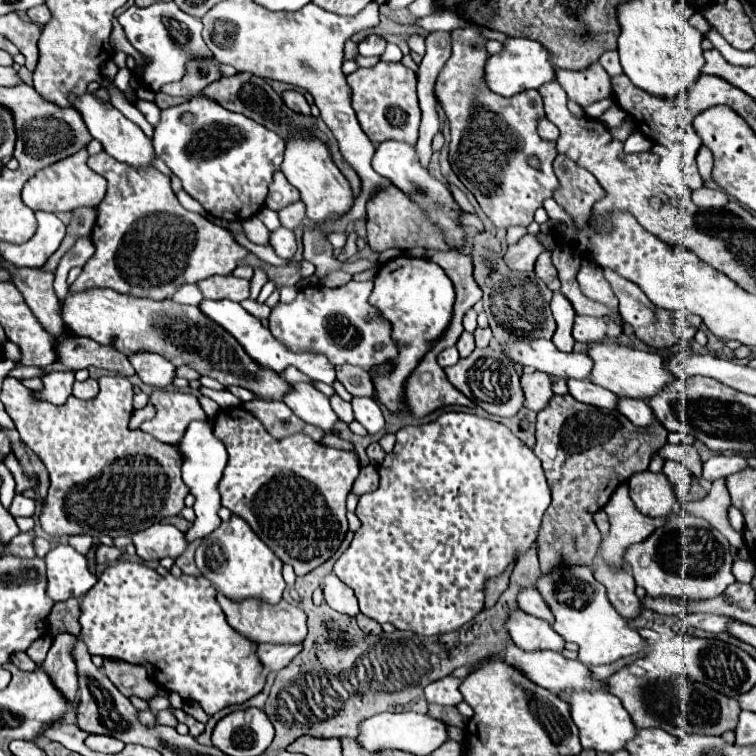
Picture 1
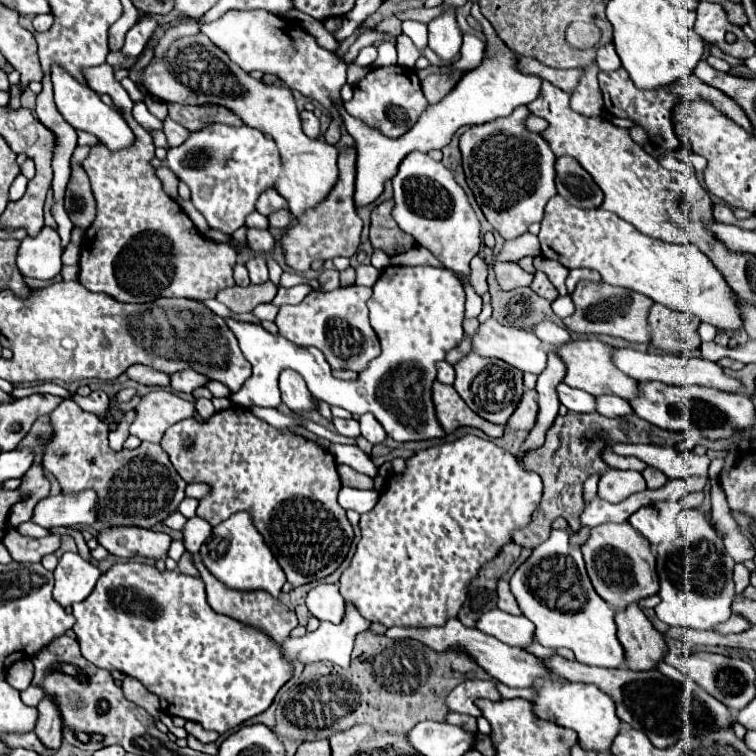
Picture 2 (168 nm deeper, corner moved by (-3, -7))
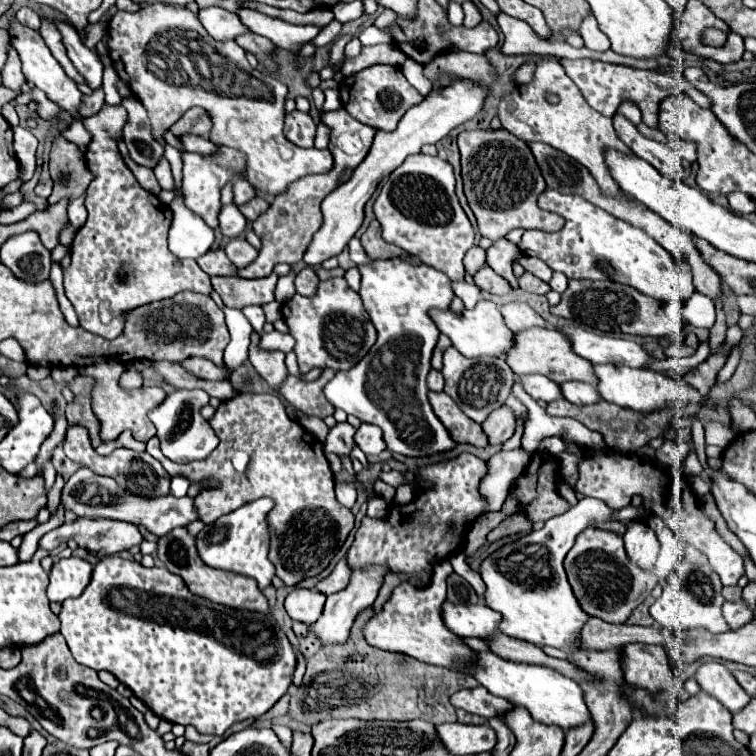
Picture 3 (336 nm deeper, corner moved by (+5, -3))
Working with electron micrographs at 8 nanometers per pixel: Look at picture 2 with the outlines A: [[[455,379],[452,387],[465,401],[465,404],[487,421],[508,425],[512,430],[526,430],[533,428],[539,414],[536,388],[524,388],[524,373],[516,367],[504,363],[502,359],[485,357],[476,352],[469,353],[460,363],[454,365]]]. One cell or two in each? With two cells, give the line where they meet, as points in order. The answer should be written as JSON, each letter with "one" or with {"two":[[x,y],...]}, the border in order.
{"A":{"two":[[525,389],[514,411],[508,418],[507,424]]}}

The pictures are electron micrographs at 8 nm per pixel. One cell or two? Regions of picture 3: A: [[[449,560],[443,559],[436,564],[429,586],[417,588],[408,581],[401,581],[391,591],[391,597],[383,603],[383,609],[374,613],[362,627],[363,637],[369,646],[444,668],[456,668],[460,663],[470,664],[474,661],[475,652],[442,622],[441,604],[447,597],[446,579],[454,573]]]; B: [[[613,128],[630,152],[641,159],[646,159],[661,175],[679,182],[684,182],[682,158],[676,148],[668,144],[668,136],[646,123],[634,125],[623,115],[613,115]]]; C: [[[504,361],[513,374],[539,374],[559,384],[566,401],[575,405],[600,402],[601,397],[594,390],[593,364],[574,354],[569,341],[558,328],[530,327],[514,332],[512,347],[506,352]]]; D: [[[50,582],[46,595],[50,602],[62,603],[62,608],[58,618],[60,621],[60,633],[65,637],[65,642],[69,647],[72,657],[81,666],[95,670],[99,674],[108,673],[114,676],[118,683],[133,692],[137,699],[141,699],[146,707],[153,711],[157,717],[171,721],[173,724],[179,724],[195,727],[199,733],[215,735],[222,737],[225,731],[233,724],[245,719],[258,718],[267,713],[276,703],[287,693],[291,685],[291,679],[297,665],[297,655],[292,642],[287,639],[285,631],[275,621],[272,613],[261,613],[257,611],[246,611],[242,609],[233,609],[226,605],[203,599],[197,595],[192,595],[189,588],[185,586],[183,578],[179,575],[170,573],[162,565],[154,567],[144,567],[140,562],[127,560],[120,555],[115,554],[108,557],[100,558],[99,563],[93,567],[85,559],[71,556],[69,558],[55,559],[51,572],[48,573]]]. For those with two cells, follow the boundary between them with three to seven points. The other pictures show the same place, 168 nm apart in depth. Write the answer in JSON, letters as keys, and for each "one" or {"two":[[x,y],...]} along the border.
{"A":"one","B":{"two":[[636,125],[649,138],[667,142]]},"C":{"two":[[559,384],[566,380],[580,380],[593,385]]},"D":{"two":[[94,567],[90,580],[82,592],[78,596],[65,598],[61,602]]}}

